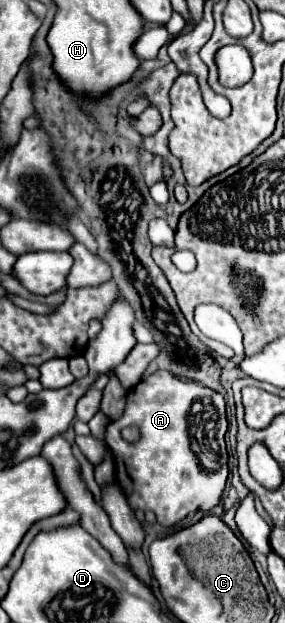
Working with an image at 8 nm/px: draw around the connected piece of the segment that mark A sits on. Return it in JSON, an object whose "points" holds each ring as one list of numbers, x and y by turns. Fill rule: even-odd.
{"points":[[156,371,128,391,122,417,110,421,104,433,104,441,116,461,116,485,128,499,128,505,134,511,152,511,158,523,166,527,176,525,194,511,210,513,220,503,226,487,226,457,222,457,218,471,204,471,190,449,186,417,194,399,202,397,210,397,216,409,220,413,224,411,224,397,218,391,194,381,182,381,168,371],[130,425,140,427,142,437,138,443,126,443,120,435,120,431]]}

